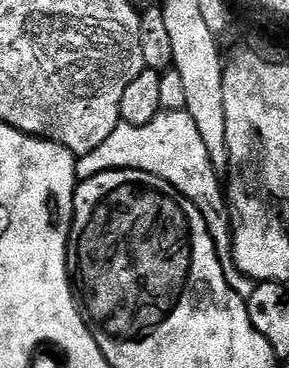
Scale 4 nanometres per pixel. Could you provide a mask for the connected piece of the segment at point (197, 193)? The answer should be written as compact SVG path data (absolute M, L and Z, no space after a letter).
M163 110L156 118L149 120L149 124L120 124L113 128L113 132L109 132L109 136L105 136L105 140L101 140L97 148L93 148L93 152L82 155L76 161L75 177L79 182L84 182L106 170L149 172L177 188L177 192L189 199L201 212L209 228L209 236L217 248L217 256L223 265L227 283L231 285L233 292L237 292L237 296L244 300L251 295L252 279L235 267L235 259L231 257L231 212L220 175L209 160L209 152L205 152L205 144L201 140L201 132L197 132L197 124L193 124L186 110Z

